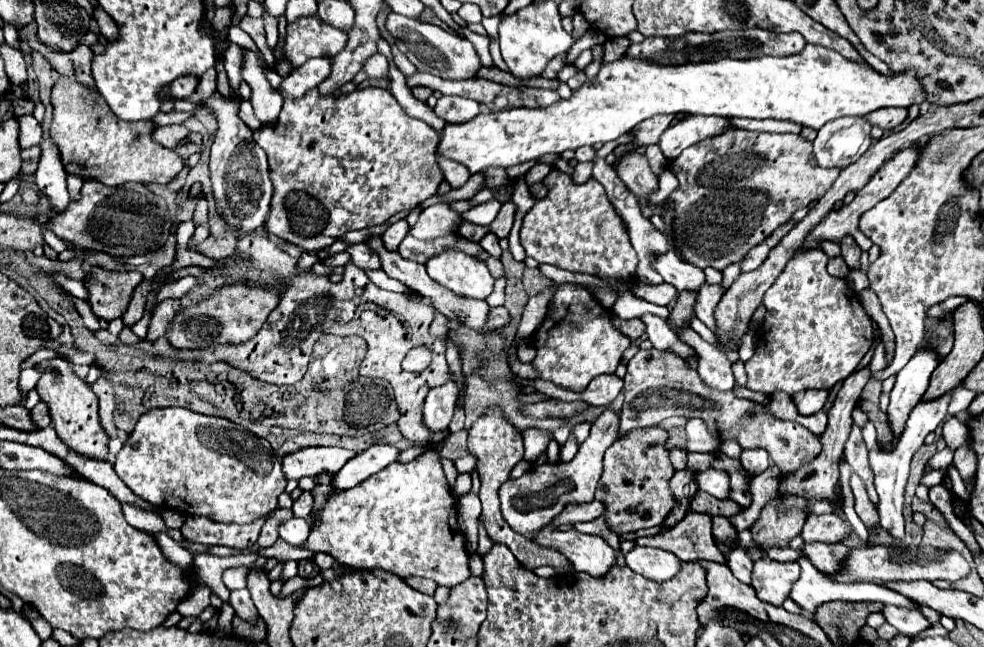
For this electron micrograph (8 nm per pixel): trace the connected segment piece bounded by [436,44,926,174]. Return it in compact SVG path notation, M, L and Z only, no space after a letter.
M808 44L802 52L794 56L774 58L750 58L750 60L718 60L700 64L680 64L662 66L652 64L642 58L620 58L610 64L602 64L598 78L588 80L580 90L574 92L570 100L560 100L548 108L512 108L506 112L478 114L476 118L462 124L446 124L436 148L436 156L456 160L464 164L472 174L486 168L508 168L514 164L524 164L536 160L544 154L562 154L564 150L576 150L580 146L592 146L596 142L610 142L628 134L638 122L656 114L700 114L700 116L726 116L726 118L774 118L792 120L802 126L822 128L826 122L840 116L864 116L878 108L920 104L926 100L926 92L914 78L914 74L894 74L884 76L866 64L846 60L838 52Z

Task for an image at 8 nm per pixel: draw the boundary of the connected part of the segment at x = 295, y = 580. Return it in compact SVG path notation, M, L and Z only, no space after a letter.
M318 574L316 577L312 579L304 579L300 576L296 575L295 577L289 579L283 586L281 590L281 595L283 597L290 596L293 592L305 588L305 587L312 587L312 586L319 586L323 584L325 581L324 579Z

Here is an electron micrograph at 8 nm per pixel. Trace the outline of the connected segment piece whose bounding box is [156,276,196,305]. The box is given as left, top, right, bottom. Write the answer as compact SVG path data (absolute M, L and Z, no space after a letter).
M187 276L175 282L164 285L162 290L158 292L156 305L166 298L174 298L175 300L179 300L189 289L195 285L195 283L195 277Z

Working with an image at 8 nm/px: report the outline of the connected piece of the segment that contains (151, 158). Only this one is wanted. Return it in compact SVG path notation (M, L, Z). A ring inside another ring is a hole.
M60 78L52 88L54 120L50 126L50 136L60 148L60 160L68 174L78 174L82 178L96 178L108 186L118 186L124 182L158 182L168 184L182 170L182 158L152 140L154 122L126 122L120 120L102 102L102 96L70 78Z

